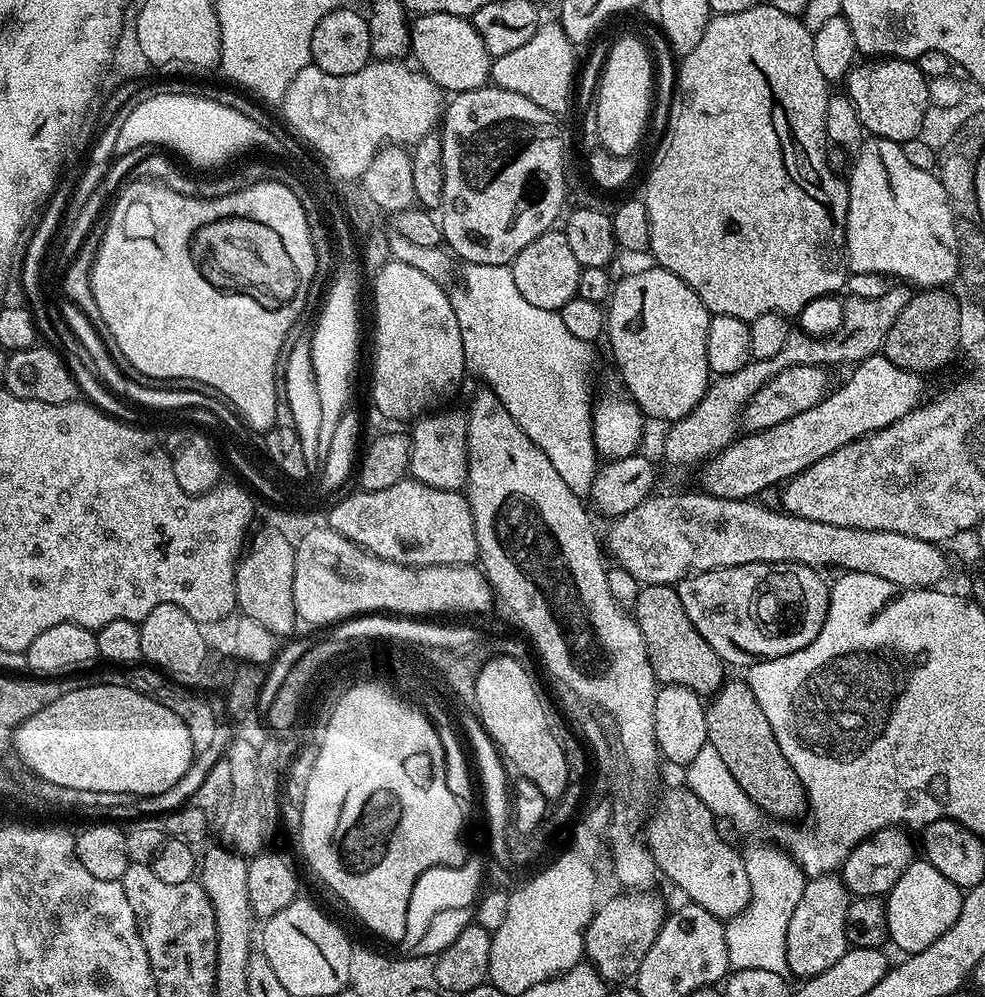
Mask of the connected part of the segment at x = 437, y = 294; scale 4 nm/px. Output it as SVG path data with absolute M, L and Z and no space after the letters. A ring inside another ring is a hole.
M389 259L376 276L376 353L372 356L372 404L388 420L415 421L437 411L466 377L458 318L445 285L434 282L406 260Z

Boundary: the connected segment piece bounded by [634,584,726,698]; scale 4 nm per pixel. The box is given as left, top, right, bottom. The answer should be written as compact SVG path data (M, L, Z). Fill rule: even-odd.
M645 584L641 587L634 605L636 625L646 638L646 648L650 654L650 664L657 681L661 685L681 684L694 690L701 698L711 698L725 682L726 665L718 654L694 630L686 610L682 610L682 598L678 598L671 584Z

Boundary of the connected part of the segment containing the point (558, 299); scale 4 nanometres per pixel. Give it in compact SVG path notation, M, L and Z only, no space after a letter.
M562 230L544 232L530 246L526 246L512 261L511 265L514 286L518 286L522 298L533 306L542 306L542 310L559 312L576 297L580 263L574 258L574 250L570 250L570 242L566 242L566 234Z

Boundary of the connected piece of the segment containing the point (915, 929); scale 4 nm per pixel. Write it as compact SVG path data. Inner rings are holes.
M923 858L913 859L910 866L894 882L888 891L884 909L888 923L888 939L901 948L901 953L911 954L926 950L930 942L942 938L950 926L954 926L954 918L958 918L958 910L962 910L964 892L950 878L946 878L939 870L934 870Z

